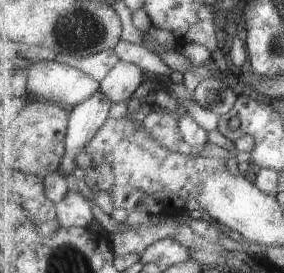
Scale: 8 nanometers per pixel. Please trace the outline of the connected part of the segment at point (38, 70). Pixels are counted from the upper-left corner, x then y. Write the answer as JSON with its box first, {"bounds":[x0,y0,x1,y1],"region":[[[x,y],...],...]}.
{"bounds":[28,56,102,109],"region":[[[55,56],[28,69],[30,98],[57,102],[76,109],[101,89],[102,82]]]}

